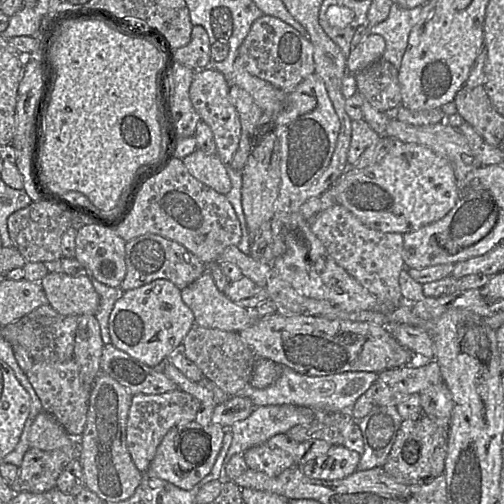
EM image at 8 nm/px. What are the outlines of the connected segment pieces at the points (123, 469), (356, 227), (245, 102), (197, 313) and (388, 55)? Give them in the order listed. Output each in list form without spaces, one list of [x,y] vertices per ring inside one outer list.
[[[99,374],[90,392],[86,425],[83,433],[76,439],[78,460],[83,469],[85,486],[104,502],[119,502],[130,498],[143,479],[141,472],[134,464],[127,448],[126,426],[133,395],[118,381],[106,374]]]
[[[337,202],[307,220],[312,232],[335,262],[377,298],[377,310],[390,313],[405,302],[399,285],[400,274],[405,268],[403,234],[371,229]]]
[[[235,84],[230,85],[229,96],[237,110],[241,124],[239,146],[230,165],[235,170],[241,172],[250,155],[254,141],[254,132],[263,112],[253,98]]]
[[[208,271],[182,289],[181,297],[194,314],[195,325],[205,328],[240,332],[258,318],[221,292]]]
[[[392,4],[388,17],[368,28],[368,34],[379,34],[385,39],[385,50],[382,58],[399,68],[408,45],[411,29],[417,23],[421,6],[406,9]]]

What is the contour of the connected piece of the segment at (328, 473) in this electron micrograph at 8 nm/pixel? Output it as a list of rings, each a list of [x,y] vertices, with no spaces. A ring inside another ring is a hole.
[[[332,445],[323,455],[301,465],[303,473],[312,479],[338,480],[357,471],[359,452],[343,445]]]

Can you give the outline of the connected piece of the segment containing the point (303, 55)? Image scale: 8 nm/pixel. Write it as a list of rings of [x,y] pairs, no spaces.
[[[262,15],[253,22],[238,48],[241,66],[246,71],[285,92],[292,91],[304,78],[314,73],[313,53],[314,47],[308,38],[286,22],[270,15]]]

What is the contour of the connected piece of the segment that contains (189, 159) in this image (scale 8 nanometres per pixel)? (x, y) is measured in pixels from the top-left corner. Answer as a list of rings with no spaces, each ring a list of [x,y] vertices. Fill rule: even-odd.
[[[196,149],[182,161],[188,172],[204,185],[224,195],[230,191],[231,181],[226,164],[216,154]]]

